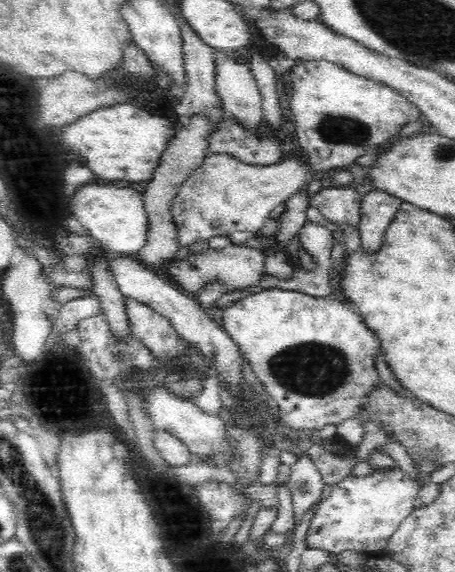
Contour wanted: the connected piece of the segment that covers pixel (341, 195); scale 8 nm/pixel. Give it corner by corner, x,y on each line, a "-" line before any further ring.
332,185
310,198
311,204
319,209
323,218
337,225
353,225
357,229
361,220
361,201
362,196
352,185

